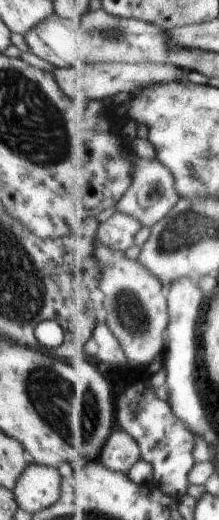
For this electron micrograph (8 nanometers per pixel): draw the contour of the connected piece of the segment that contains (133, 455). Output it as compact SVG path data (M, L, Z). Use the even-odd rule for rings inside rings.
M120 427L112 435L112 439L108 439L107 446L104 447L103 453L100 455L100 461L107 469L124 473L124 475L128 475L130 469L136 463L140 463L142 459L138 441L125 430L121 430Z

